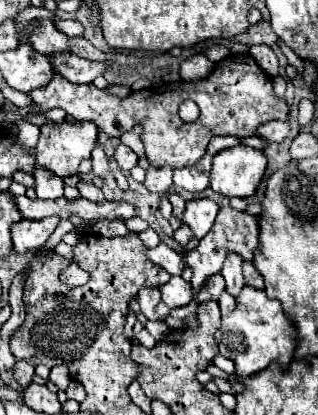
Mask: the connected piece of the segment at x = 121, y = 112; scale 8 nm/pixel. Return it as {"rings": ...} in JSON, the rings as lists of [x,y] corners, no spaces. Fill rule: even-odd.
{"rings":[[[232,54],[220,60],[212,74],[198,82],[174,82],[140,92],[132,92],[126,98],[118,98],[106,90],[98,90],[94,84],[72,84],[62,76],[54,76],[48,86],[30,92],[32,106],[18,110],[20,116],[32,112],[46,112],[52,108],[62,108],[68,116],[84,122],[94,122],[108,136],[122,136],[130,132],[136,124],[142,126],[142,142],[146,148],[146,158],[150,166],[172,166],[184,168],[196,164],[210,142],[212,136],[252,136],[254,130],[268,120],[288,120],[288,104],[284,98],[276,98],[272,90],[272,78],[260,70],[256,60],[246,54]],[[182,100],[194,100],[200,108],[196,122],[182,122],[178,116],[178,104]]]}

